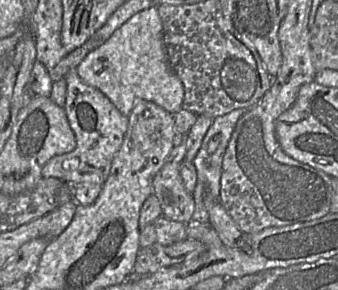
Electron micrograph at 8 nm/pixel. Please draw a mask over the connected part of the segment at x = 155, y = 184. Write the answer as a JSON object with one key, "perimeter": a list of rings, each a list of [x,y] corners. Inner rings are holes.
{"perimeter":[[[184,143],[173,148],[171,159],[152,180],[152,194],[160,202],[163,217],[189,223],[193,218],[196,203],[193,196],[186,190],[180,174],[180,165],[185,155]]]}

